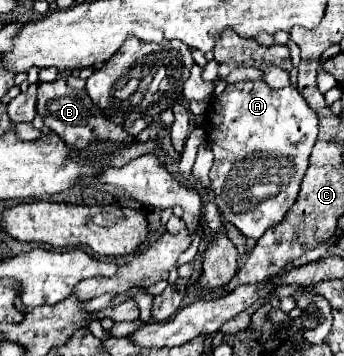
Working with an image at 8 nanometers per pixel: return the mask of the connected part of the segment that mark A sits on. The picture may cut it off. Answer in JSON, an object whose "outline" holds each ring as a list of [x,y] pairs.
{"outline":[[[263,80],[259,82],[235,82],[229,84],[209,106],[207,110],[207,128],[209,128],[209,146],[215,154],[215,164],[211,168],[211,190],[215,194],[215,204],[223,218],[239,228],[247,238],[259,240],[265,230],[273,224],[279,224],[289,208],[297,200],[305,168],[309,166],[309,154],[317,140],[317,114],[305,104],[305,98],[297,88],[271,88]]]}

